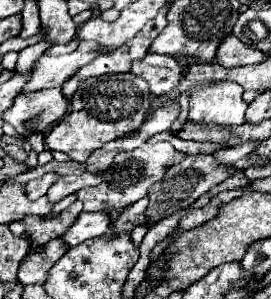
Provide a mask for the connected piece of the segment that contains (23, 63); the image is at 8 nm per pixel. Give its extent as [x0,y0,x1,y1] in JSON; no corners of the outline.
[16,41,52,73]

